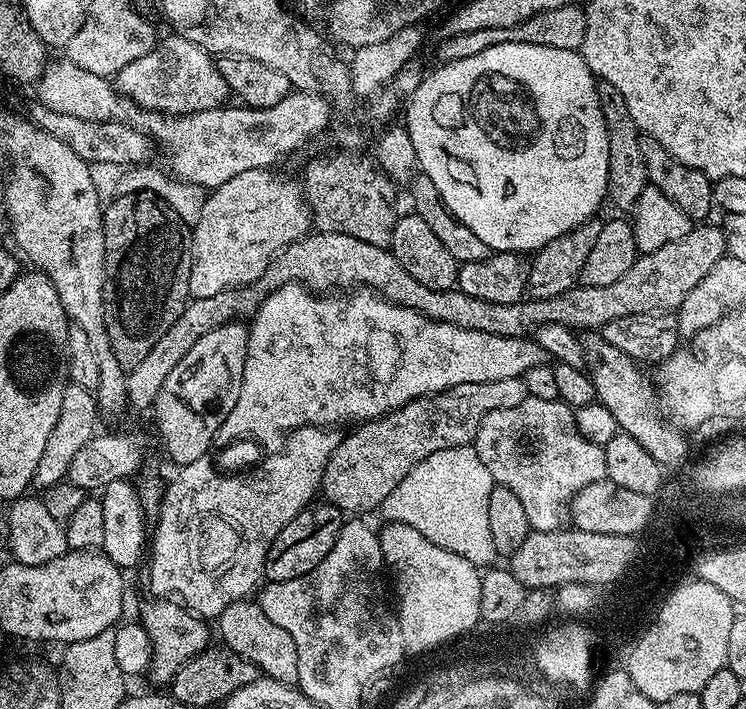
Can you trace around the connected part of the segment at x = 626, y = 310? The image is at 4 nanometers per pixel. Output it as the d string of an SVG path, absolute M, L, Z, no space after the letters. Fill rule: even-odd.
M700 222L686 234L686 238L678 238L678 242L666 242L666 246L658 246L658 250L637 255L634 266L618 278L618 282L610 282L610 286L579 286L555 296L549 300L541 300L535 305L541 321L550 324L564 324L573 330L600 330L606 322L614 318L629 316L635 312L672 312L679 309L680 303L694 290L694 286L714 268L728 250L723 227L719 223Z

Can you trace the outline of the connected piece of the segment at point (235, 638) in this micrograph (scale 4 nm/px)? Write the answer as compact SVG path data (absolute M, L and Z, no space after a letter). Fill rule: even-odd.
M245 598L226 606L218 617L220 636L223 647L234 650L242 658L246 658L263 675L269 676L283 684L295 685L298 681L298 646L294 646L294 638L282 630L282 626L274 626L270 618L262 610L259 602Z

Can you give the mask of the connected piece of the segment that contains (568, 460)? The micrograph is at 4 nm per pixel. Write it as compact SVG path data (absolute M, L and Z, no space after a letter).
M529 396L518 406L506 406L502 410L490 410L480 423L474 441L477 454L482 458L486 470L490 470L496 484L506 486L522 501L526 518L534 532L553 532L566 520L566 505L578 490L590 486L606 477L604 449L587 441L578 430L576 413L563 400L547 400Z

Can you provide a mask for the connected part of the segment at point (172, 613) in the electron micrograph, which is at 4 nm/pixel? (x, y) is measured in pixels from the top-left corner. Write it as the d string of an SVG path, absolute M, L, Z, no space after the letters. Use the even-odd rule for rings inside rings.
M152 598L140 612L140 620L144 623L143 635L147 647L152 647L152 661L148 664L148 676L156 684L171 685L172 679L182 670L190 658L209 647L208 628L203 619L191 608L172 598ZM148 635L148 640L147 636Z

